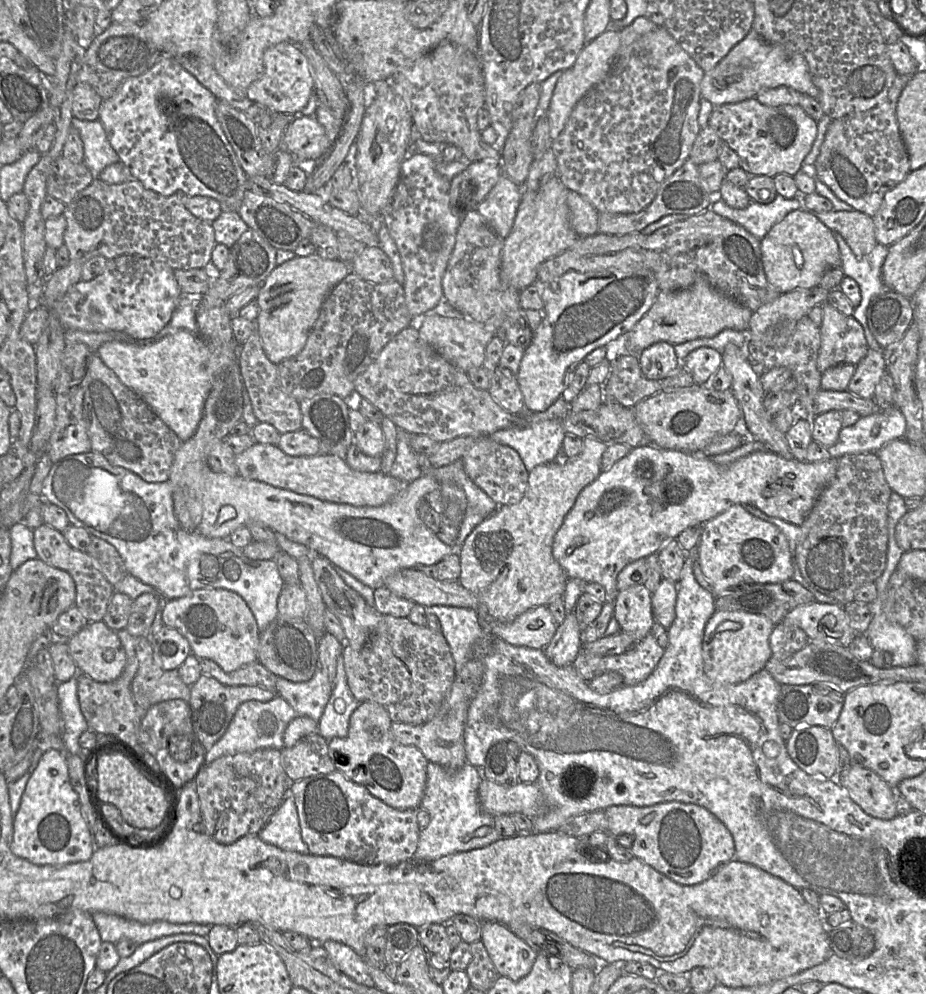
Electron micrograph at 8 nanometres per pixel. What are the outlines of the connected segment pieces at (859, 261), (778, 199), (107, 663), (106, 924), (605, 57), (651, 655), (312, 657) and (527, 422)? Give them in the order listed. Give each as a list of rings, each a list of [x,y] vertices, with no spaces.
[[[834,232],[834,236],[839,246],[843,273],[853,278],[861,291],[861,302],[854,308],[852,316],[862,325],[869,347],[882,353],[882,347],[868,327],[867,310],[872,299],[881,293],[891,291],[881,278],[882,266],[888,255],[889,247],[877,243],[868,255],[856,256],[839,233]]]
[[[720,192],[710,195],[710,200],[713,202],[711,209],[716,214],[743,226],[760,241],[788,213],[804,207],[801,196],[799,195],[794,198],[785,198],[777,195],[768,204],[761,204],[751,200],[750,204],[744,209],[735,209],[728,206],[721,199]]]
[[[88,622],[68,640],[78,671],[100,683],[110,683],[122,673],[126,653],[115,631],[104,622]]]
[[[94,912],[93,920],[102,942],[117,943],[121,939],[130,939],[140,945],[161,937],[175,934],[196,934],[207,936],[210,925],[189,923],[174,924],[167,921],[140,923],[115,914]]]
[[[642,16],[635,19],[630,26],[621,30],[608,29],[585,45],[575,63],[570,68],[563,71],[554,89],[550,106],[546,112],[549,120],[551,140],[556,139],[563,131],[578,101],[589,90],[607,77],[620,50],[632,44],[642,35],[655,30],[657,27],[656,24],[648,20],[645,16]]]
[[[650,633],[625,652],[602,660],[605,672],[614,671],[623,677],[623,685],[636,685],[656,668],[664,649]]]
[[[278,616],[260,633],[257,660],[276,676],[292,682],[309,681],[320,668],[319,639],[304,619]]]
[[[559,397],[549,408],[542,412],[530,412],[526,409],[521,413],[522,424],[497,430],[489,437],[497,443],[506,445],[514,449],[520,456],[528,472],[535,466],[555,460],[562,451],[561,445],[565,431],[563,429],[563,419],[570,410],[570,404],[563,397]]]

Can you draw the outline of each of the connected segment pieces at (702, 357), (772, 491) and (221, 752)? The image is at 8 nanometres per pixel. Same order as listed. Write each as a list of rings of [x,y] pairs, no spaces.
[[[699,347],[680,361],[693,377],[695,384],[702,385],[714,375],[722,365],[722,355],[713,348]]]
[[[654,445],[639,446],[616,462],[578,495],[555,534],[552,554],[568,579],[596,582],[606,590],[606,602],[614,602],[618,593],[617,576],[628,564],[657,554],[669,540],[689,526],[713,519],[734,504],[752,505],[770,517],[801,526],[821,491],[834,478],[839,458],[810,463],[786,460],[774,452],[753,452],[735,462],[720,466],[708,457]]]
[[[282,697],[270,701],[246,701],[237,709],[224,735],[205,753],[204,765],[214,760],[237,753],[253,752],[263,748],[282,750],[283,735],[288,724],[297,716],[292,706]]]

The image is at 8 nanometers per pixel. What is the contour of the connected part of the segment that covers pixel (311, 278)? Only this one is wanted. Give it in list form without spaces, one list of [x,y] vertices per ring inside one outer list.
[[[317,253],[296,257],[275,267],[256,297],[259,306],[256,331],[264,353],[272,363],[277,365],[302,351],[323,302],[350,272],[350,265],[345,262],[324,259]]]

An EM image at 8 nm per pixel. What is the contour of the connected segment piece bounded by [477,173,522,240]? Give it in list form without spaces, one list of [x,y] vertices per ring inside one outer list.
[[[502,173],[489,194],[477,206],[479,214],[502,240],[512,230],[521,196],[522,187]]]

